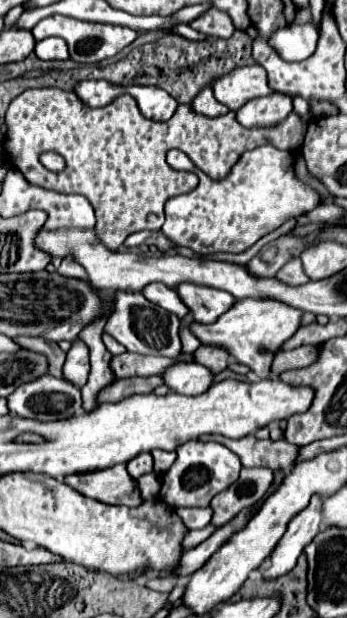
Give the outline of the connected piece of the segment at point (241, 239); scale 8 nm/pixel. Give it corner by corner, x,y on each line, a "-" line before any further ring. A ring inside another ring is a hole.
269,144
245,152
223,180
211,180
179,150
171,150
167,162
171,168
183,168
197,174
199,186
189,194
169,200
161,232
179,246
191,248
199,254
245,252
259,238
277,230
283,222
307,214
319,204
319,194
307,184
295,180
291,152
277,150

